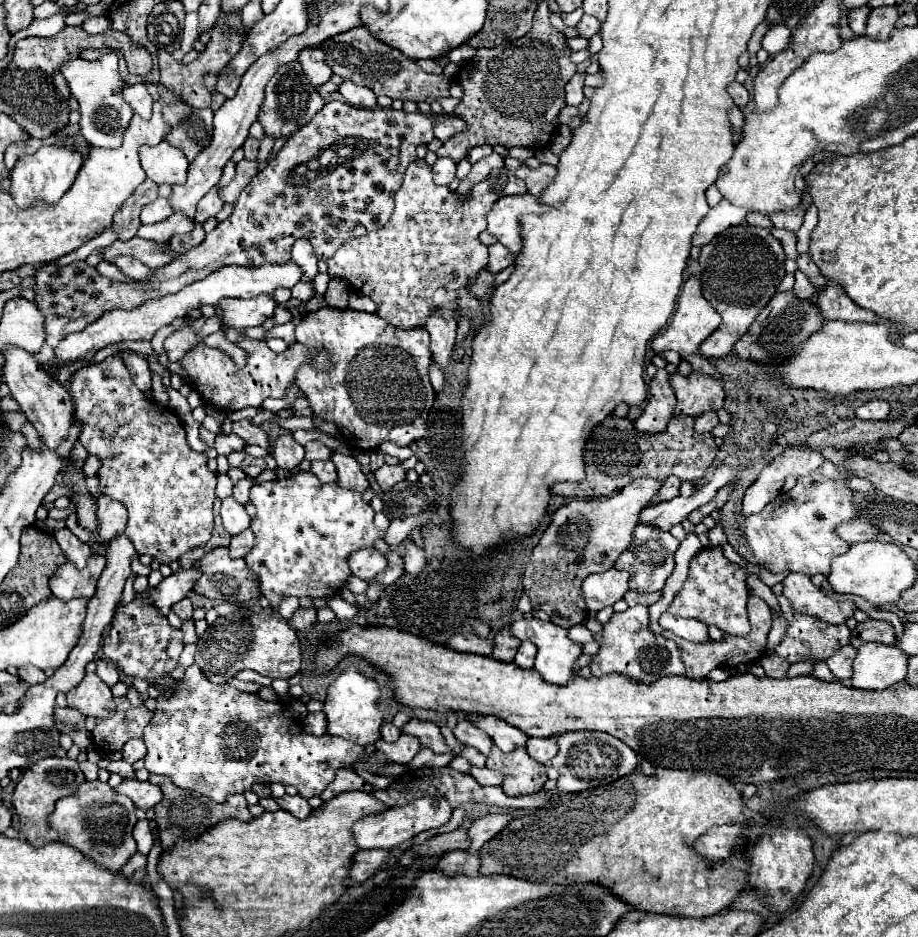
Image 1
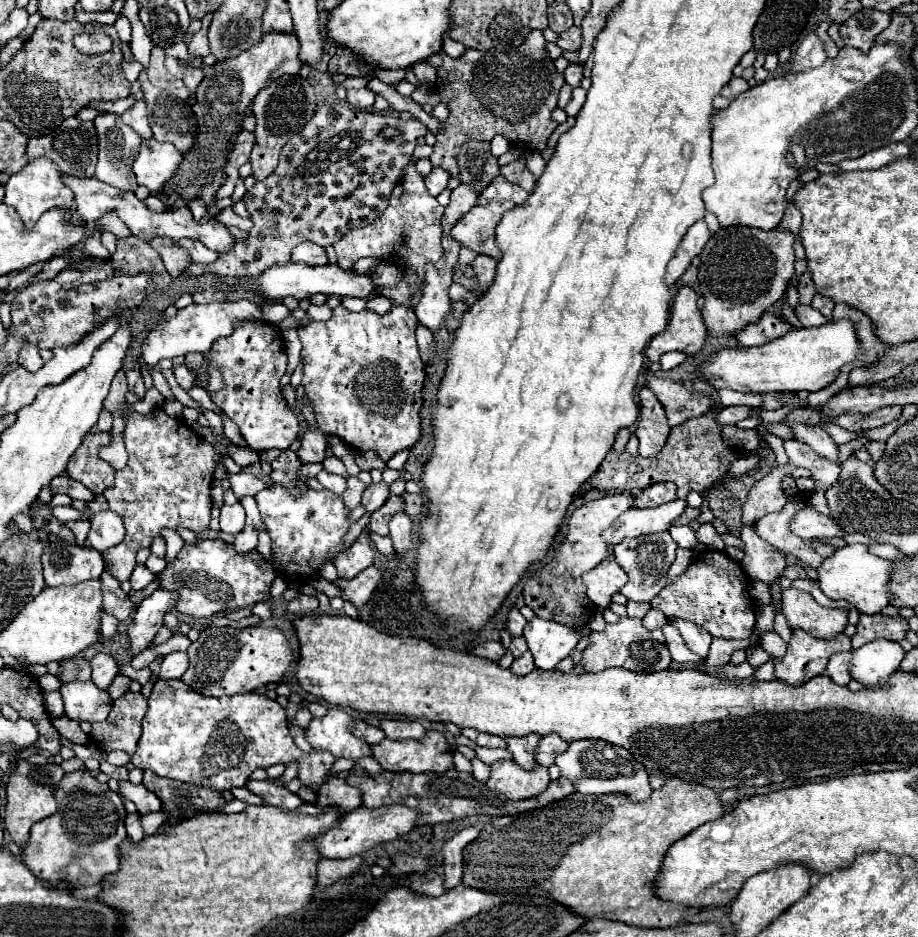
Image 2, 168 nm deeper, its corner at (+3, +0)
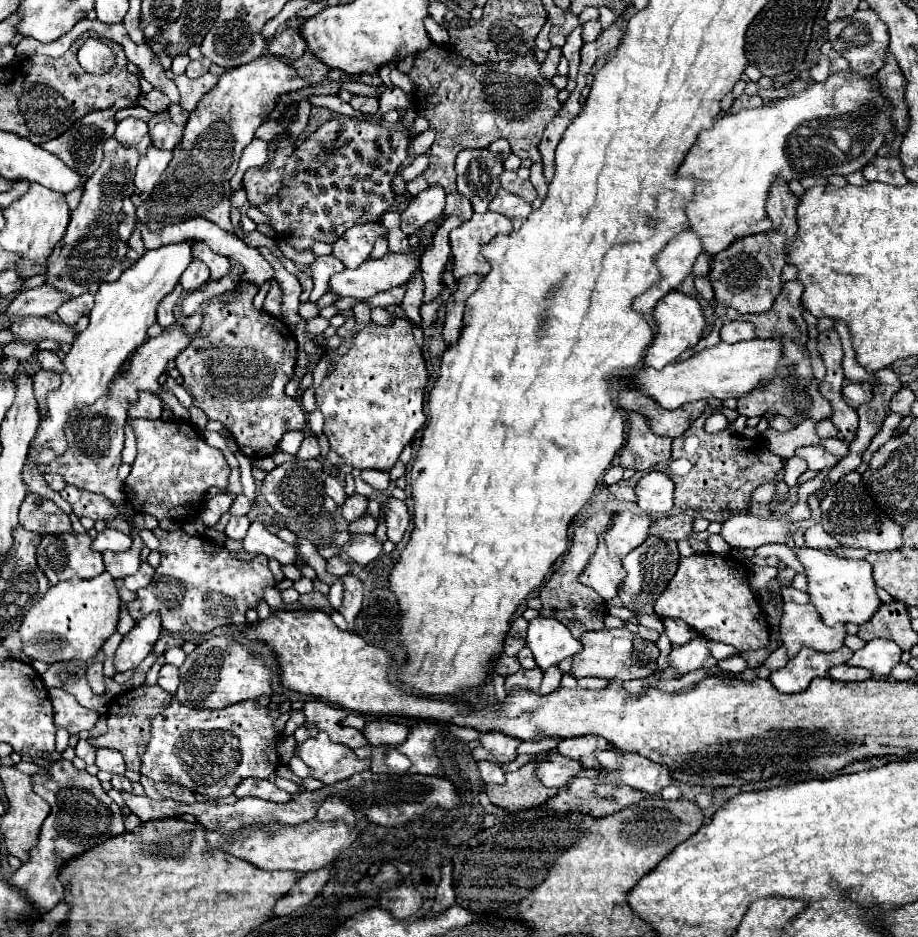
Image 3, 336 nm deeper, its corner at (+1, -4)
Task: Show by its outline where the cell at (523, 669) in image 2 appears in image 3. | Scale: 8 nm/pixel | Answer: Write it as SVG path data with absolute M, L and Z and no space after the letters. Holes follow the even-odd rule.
M536 667L536 669L520 669L518 673L514 675L508 675L506 677L506 693L512 693L514 689L530 689L530 691L538 691L542 683L542 671Z

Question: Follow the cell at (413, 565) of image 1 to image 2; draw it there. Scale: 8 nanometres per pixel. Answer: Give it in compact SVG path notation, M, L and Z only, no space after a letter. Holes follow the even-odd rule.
M396 513L390 521L390 539L396 553L404 553L412 547L412 521L406 513Z

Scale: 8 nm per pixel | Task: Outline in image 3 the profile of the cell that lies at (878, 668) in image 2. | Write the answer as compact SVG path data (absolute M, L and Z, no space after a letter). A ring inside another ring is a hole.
M890 639L868 641L860 651L850 657L850 665L870 669L878 675L888 675L896 663L900 663L902 649Z

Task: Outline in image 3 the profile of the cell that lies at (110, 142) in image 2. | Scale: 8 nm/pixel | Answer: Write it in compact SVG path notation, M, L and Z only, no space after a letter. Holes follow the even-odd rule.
M114 137L104 143L104 159L98 171L84 185L82 199L76 209L70 211L70 223L64 239L48 257L48 271L44 283L54 289L80 297L84 293L96 295L102 283L116 281L122 273L122 261L128 253L128 245L118 237L118 213L122 213L124 197L134 193L134 171L138 165L138 151L124 149Z

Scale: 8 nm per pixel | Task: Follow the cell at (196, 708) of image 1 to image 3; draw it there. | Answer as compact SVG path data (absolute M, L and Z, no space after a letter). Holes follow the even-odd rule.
M176 699L152 721L152 739L142 757L140 773L152 781L178 783L192 793L222 799L234 793L238 783L248 777L268 779L278 767L274 721L278 711L242 701L224 709L188 709Z

